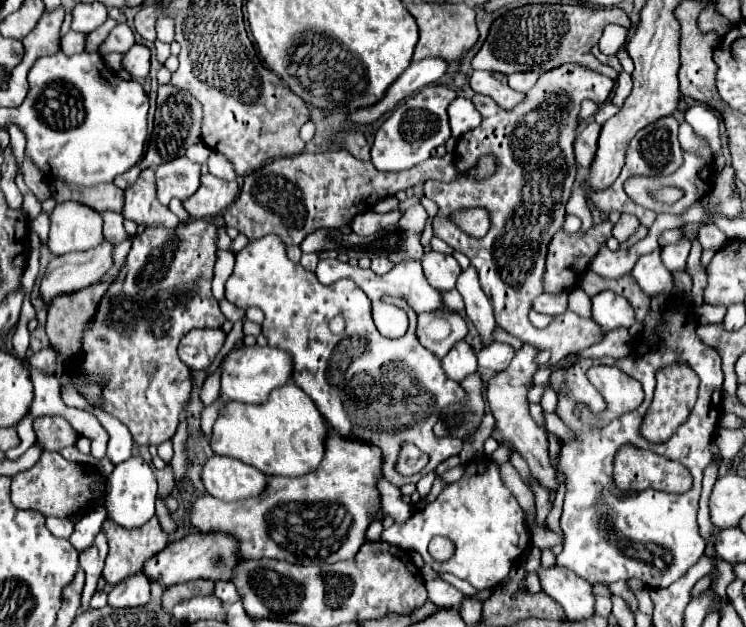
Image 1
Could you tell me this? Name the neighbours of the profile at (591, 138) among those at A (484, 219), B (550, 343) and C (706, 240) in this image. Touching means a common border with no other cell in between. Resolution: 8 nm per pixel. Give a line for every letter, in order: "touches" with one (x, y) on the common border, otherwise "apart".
A: apart
B: touches (573, 151)
C: apart

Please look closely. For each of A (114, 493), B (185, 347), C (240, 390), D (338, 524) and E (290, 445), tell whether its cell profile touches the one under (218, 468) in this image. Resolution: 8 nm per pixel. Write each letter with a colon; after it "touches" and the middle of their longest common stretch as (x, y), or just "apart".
A: apart
B: apart
C: apart
D: touches (238, 499)
E: touches (243, 462)

